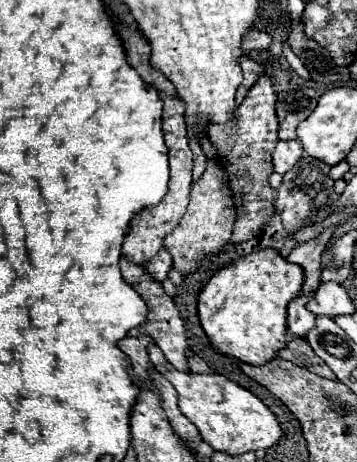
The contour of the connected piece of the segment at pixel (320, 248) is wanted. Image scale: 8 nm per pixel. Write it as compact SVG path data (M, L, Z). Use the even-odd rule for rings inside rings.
M332 228L324 230L316 240L310 240L306 244L296 246L288 256L288 262L298 264L304 270L302 294L310 294L310 292L318 290L318 286L320 286L320 270L322 270L320 258L322 258L322 252L324 252L332 232L334 232Z

